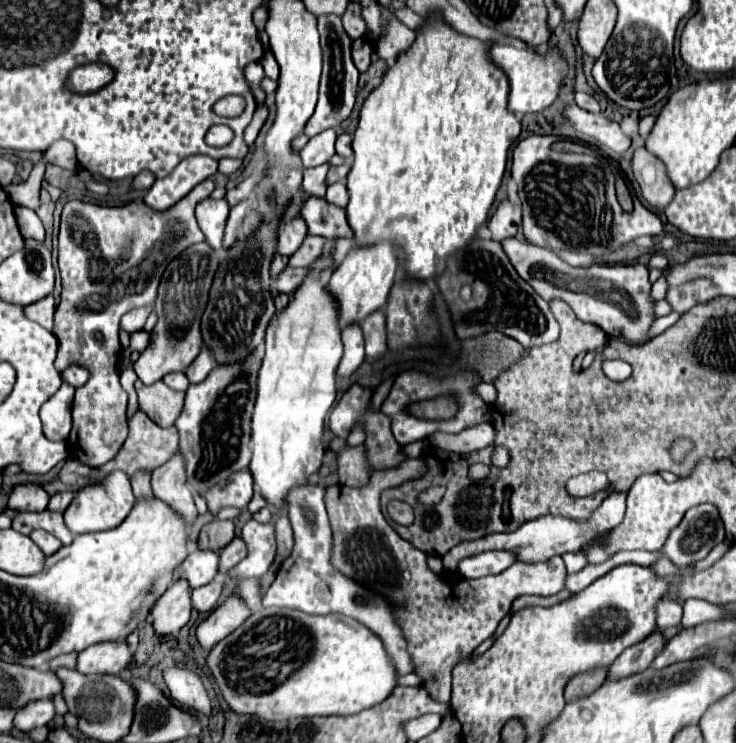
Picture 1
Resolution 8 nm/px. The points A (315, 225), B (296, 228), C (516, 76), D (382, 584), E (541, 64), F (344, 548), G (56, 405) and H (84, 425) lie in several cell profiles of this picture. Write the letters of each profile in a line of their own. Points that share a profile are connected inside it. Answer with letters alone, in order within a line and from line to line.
A
B
C E
D F
G
H

